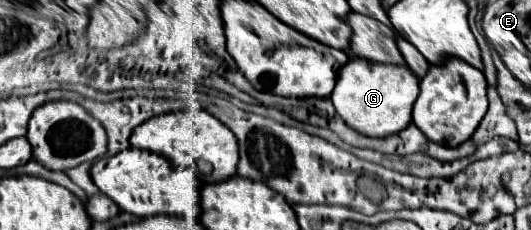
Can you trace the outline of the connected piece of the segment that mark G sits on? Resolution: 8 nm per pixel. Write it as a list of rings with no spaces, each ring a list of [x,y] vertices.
[[[351,57],[339,71],[337,85],[331,93],[331,101],[341,119],[355,131],[367,137],[389,137],[403,131],[411,123],[411,111],[419,97],[419,79],[409,67],[393,67],[381,63],[369,63],[365,59]]]

